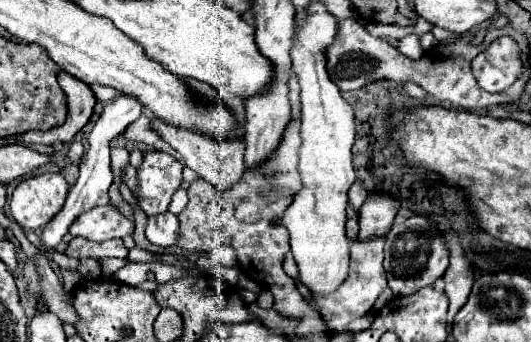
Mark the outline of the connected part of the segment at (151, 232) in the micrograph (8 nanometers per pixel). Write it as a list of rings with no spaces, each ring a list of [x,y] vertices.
[[[164,213],[160,217],[148,217],[146,239],[154,245],[178,245],[178,227],[180,221],[172,213]]]

